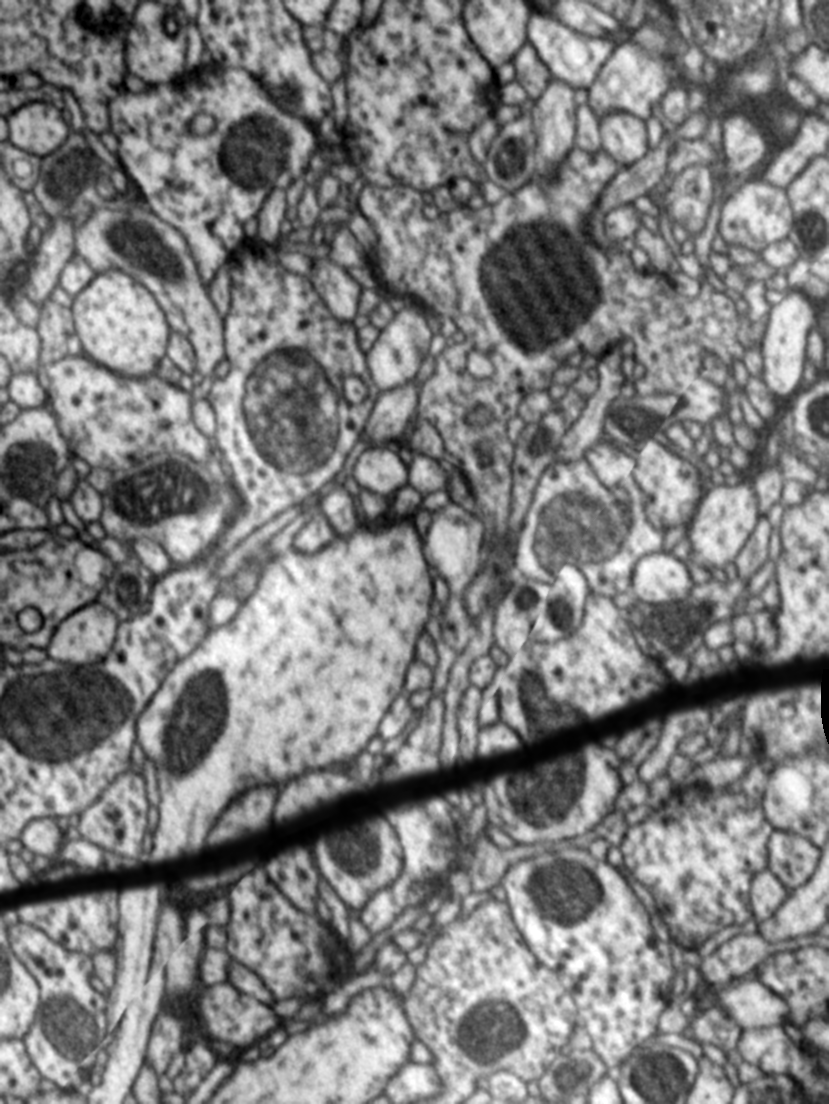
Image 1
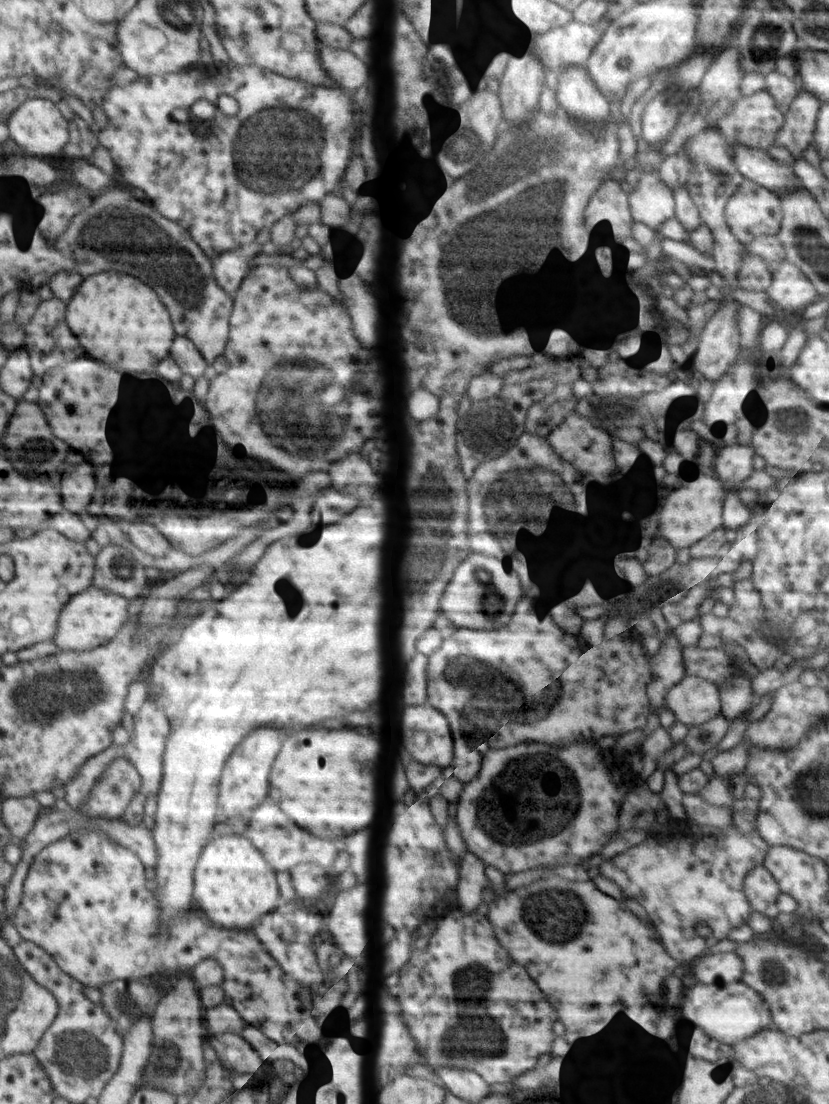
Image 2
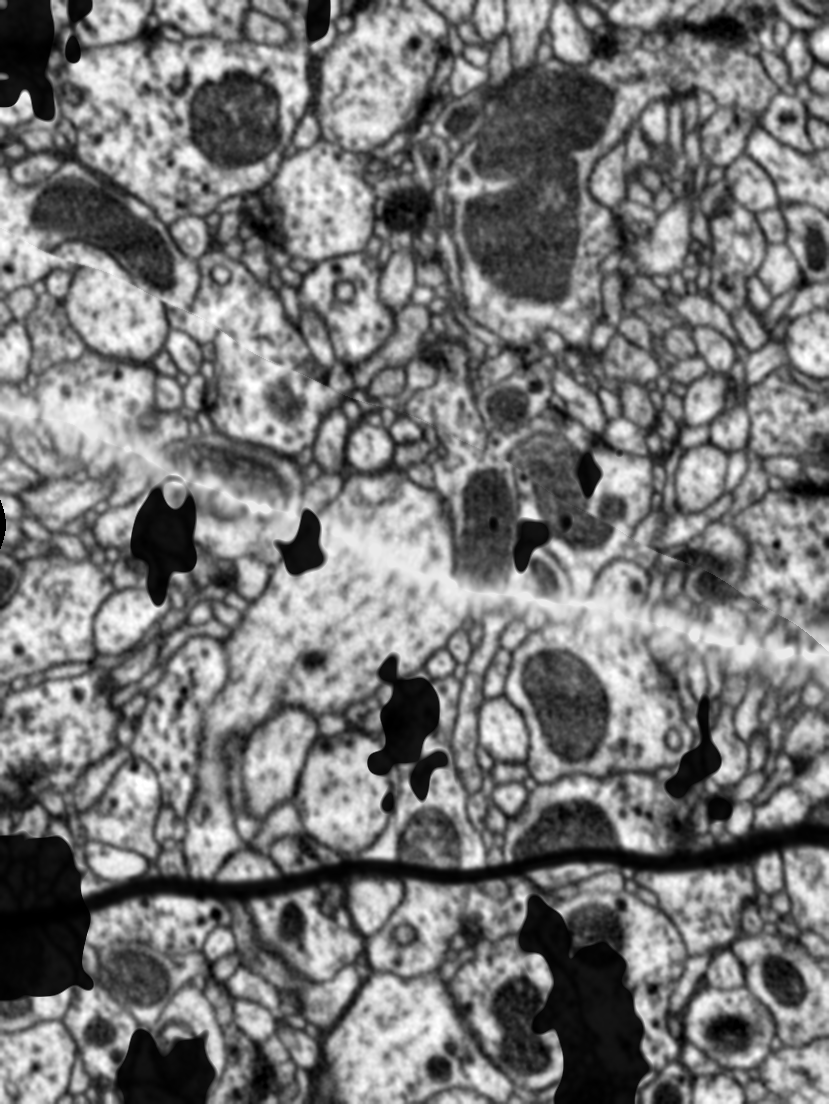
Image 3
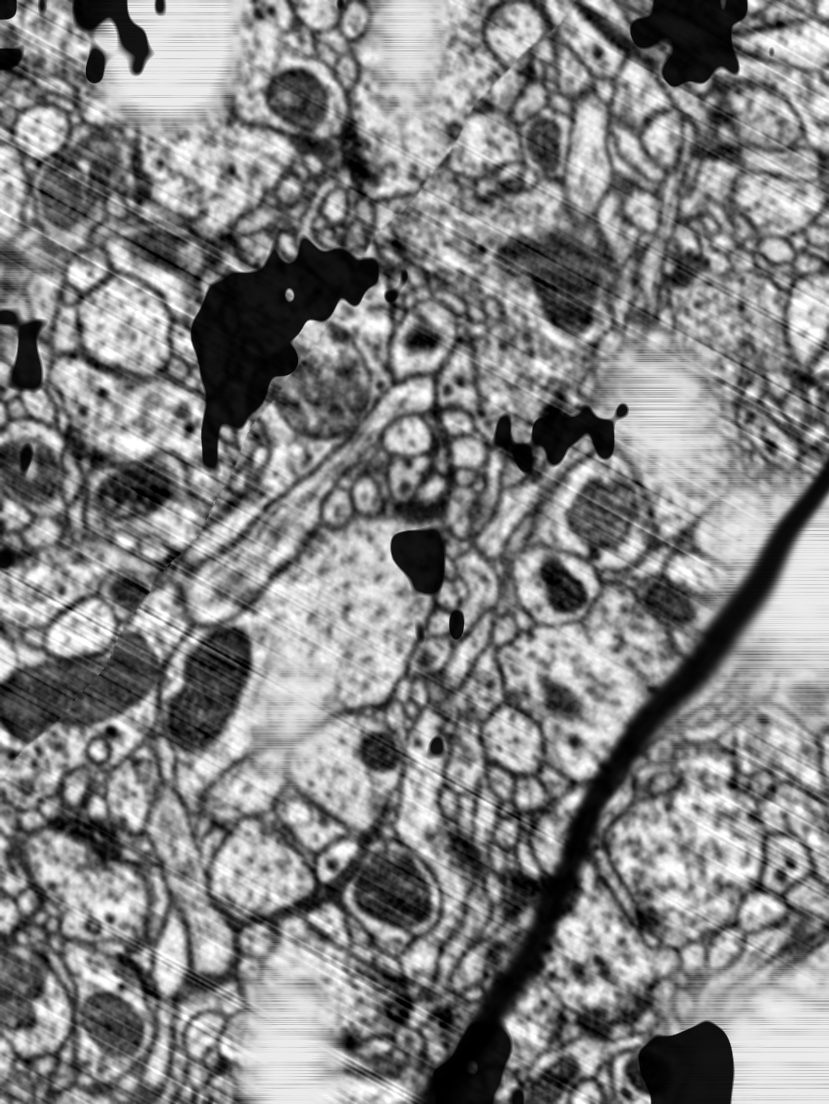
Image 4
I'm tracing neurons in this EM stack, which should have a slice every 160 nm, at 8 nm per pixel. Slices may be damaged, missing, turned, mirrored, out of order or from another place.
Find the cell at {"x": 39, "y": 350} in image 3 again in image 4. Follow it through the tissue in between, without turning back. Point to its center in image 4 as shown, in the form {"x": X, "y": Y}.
{"x": 66, "y": 339}

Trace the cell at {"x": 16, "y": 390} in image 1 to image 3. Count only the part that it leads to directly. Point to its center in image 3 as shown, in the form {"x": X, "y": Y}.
{"x": 11, "y": 359}

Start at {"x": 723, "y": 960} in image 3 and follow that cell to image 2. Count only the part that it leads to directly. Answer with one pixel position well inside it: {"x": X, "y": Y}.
{"x": 720, "y": 968}

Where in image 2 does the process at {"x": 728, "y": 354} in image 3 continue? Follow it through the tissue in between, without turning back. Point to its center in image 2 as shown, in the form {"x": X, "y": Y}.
{"x": 720, "y": 346}

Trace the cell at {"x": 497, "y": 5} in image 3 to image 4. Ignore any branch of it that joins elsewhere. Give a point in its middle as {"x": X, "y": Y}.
{"x": 576, "y": 80}

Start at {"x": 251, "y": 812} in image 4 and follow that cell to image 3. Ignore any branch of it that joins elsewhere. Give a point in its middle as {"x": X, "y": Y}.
{"x": 275, "y": 756}

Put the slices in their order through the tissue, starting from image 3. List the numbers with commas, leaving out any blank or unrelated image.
3, 2, 1, 4

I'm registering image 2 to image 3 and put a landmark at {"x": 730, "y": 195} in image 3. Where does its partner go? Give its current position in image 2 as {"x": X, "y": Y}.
{"x": 733, "y": 218}

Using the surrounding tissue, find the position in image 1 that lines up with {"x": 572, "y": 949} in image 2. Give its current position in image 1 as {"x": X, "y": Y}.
{"x": 583, "y": 937}

